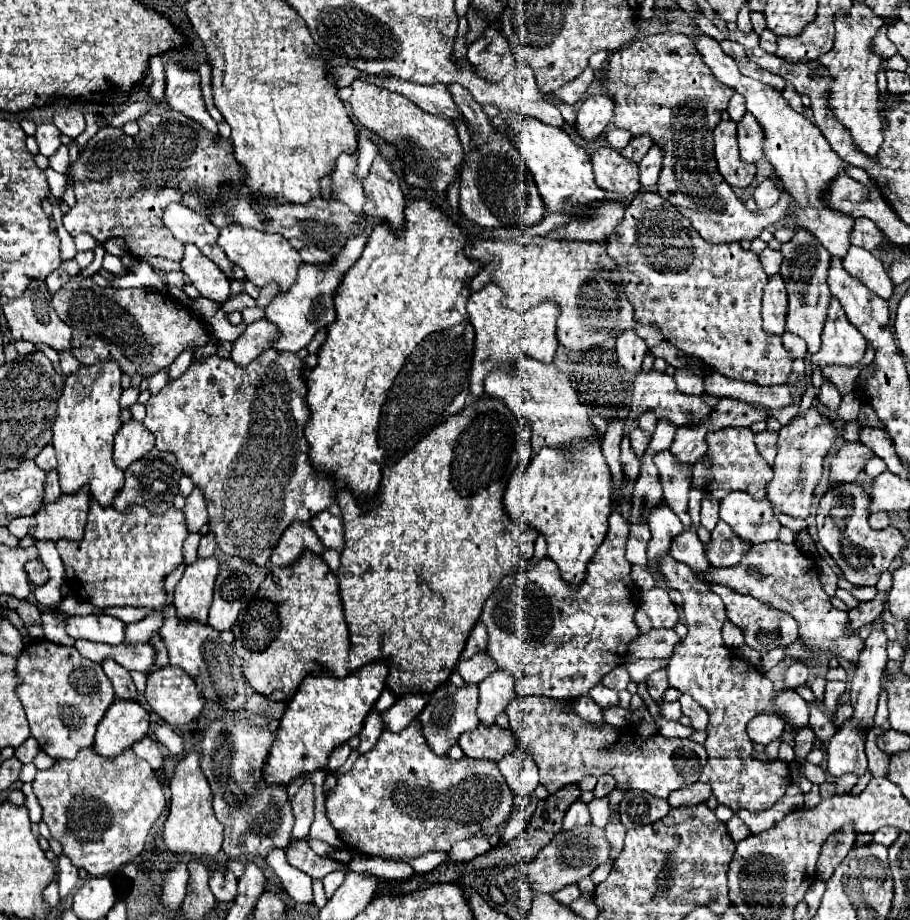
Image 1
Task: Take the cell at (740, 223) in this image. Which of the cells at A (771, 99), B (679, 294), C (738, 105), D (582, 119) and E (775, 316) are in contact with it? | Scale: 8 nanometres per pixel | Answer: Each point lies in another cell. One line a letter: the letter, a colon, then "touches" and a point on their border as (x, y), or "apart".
A: touches (709, 67)
B: touches (691, 222)
C: touches (729, 100)
D: touches (614, 105)
E: apart

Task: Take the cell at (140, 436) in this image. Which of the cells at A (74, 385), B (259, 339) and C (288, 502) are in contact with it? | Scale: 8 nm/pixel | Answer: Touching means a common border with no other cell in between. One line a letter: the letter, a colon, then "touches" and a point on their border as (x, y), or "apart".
A: touches (112, 449)
B: apart
C: touches (149, 431)

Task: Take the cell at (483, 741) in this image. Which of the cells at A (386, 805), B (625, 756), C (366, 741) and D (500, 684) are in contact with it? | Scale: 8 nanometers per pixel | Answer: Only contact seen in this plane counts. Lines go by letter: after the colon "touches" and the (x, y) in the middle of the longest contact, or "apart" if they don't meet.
A: touches (480, 758)
B: touches (513, 735)
C: apart
D: touches (487, 725)

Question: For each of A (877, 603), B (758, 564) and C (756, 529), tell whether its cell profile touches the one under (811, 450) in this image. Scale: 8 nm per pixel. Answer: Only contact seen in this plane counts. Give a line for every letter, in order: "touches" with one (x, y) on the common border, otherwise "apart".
A: apart
B: apart
C: touches (769, 502)

